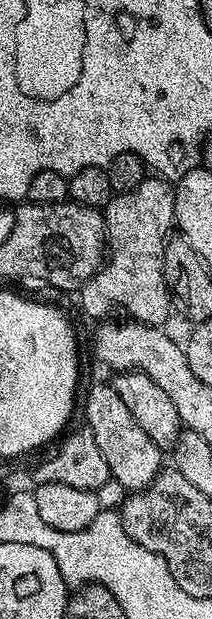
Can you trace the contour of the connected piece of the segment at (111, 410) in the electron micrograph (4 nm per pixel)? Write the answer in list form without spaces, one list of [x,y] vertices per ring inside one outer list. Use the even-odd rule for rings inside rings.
[[[111,382],[96,383],[88,391],[88,396],[84,399],[84,419],[83,422],[94,433],[94,442],[102,452],[102,457],[106,457],[108,474],[116,479],[128,493],[145,491],[156,479],[166,459],[162,456],[162,449],[146,437],[146,433],[134,421],[134,416],[130,414],[130,409],[126,409],[122,397],[112,388]]]

